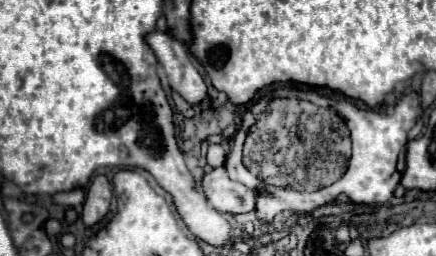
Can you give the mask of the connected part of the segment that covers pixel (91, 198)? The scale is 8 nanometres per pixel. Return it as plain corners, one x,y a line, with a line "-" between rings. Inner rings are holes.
95,175
89,191
87,191
87,197
85,197
85,203
83,203
83,221
87,227
95,225
97,221
101,221
109,207
111,207
111,197
113,197
113,191
111,191
111,183
107,181
105,175

